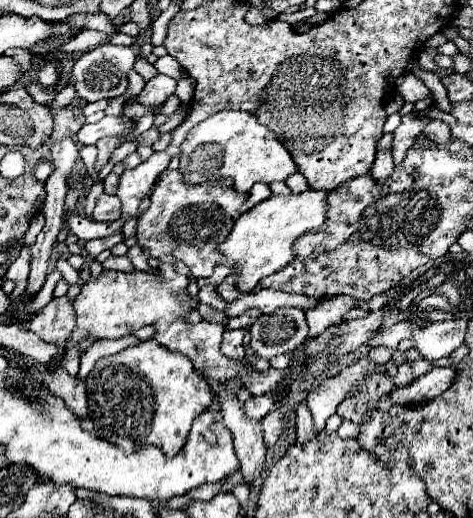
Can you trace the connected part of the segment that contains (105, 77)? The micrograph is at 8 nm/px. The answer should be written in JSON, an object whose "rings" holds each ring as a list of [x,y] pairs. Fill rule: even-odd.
{"rings":[[[105,43],[97,49],[91,49],[83,53],[75,65],[73,65],[73,77],[75,77],[75,89],[77,95],[85,101],[99,101],[99,99],[113,99],[119,95],[125,95],[127,83],[129,83],[129,73],[133,71],[133,65],[137,61],[135,45],[125,47],[125,45],[113,45]]]}

